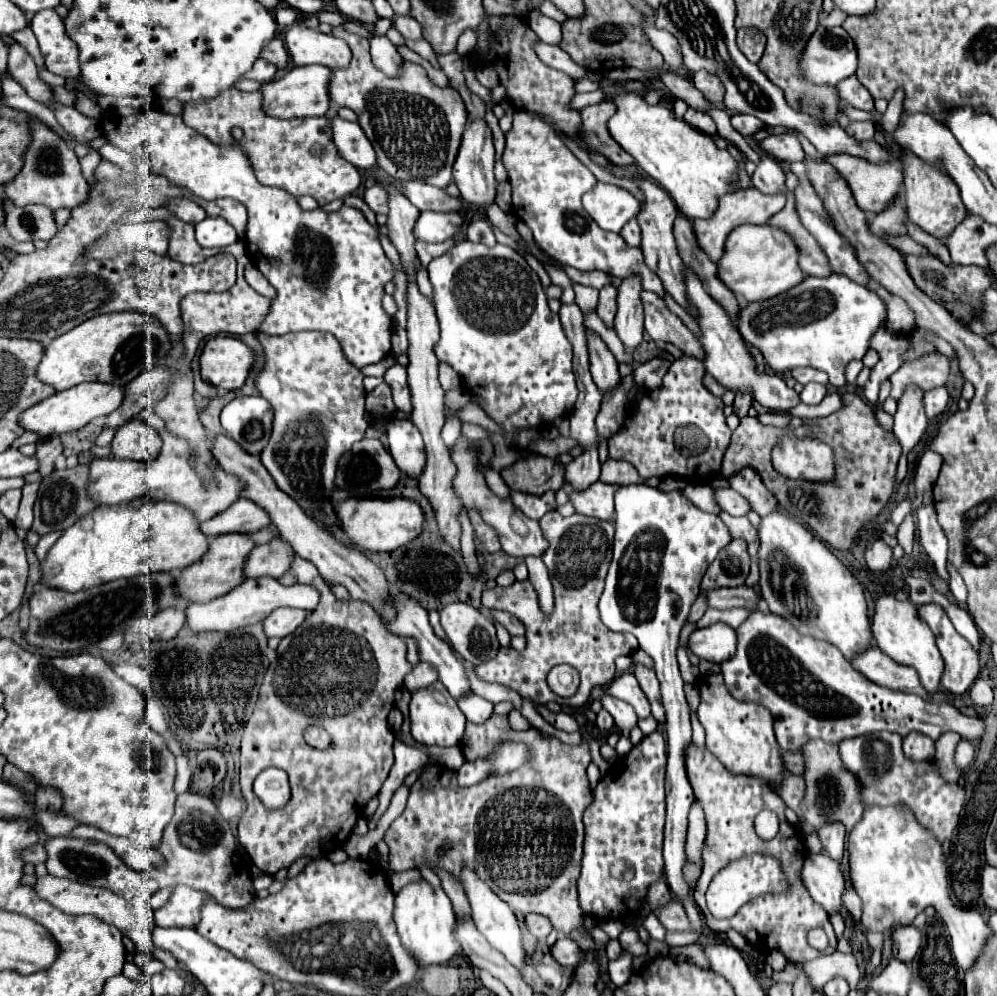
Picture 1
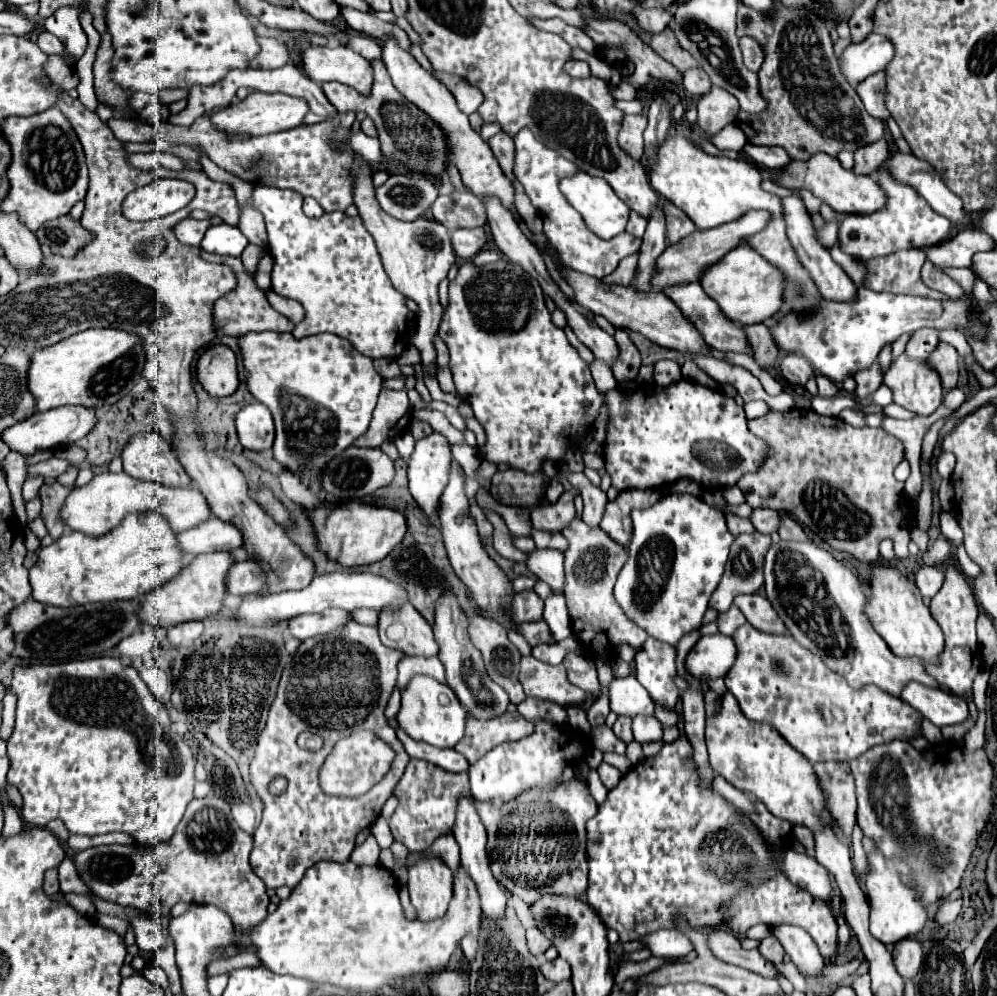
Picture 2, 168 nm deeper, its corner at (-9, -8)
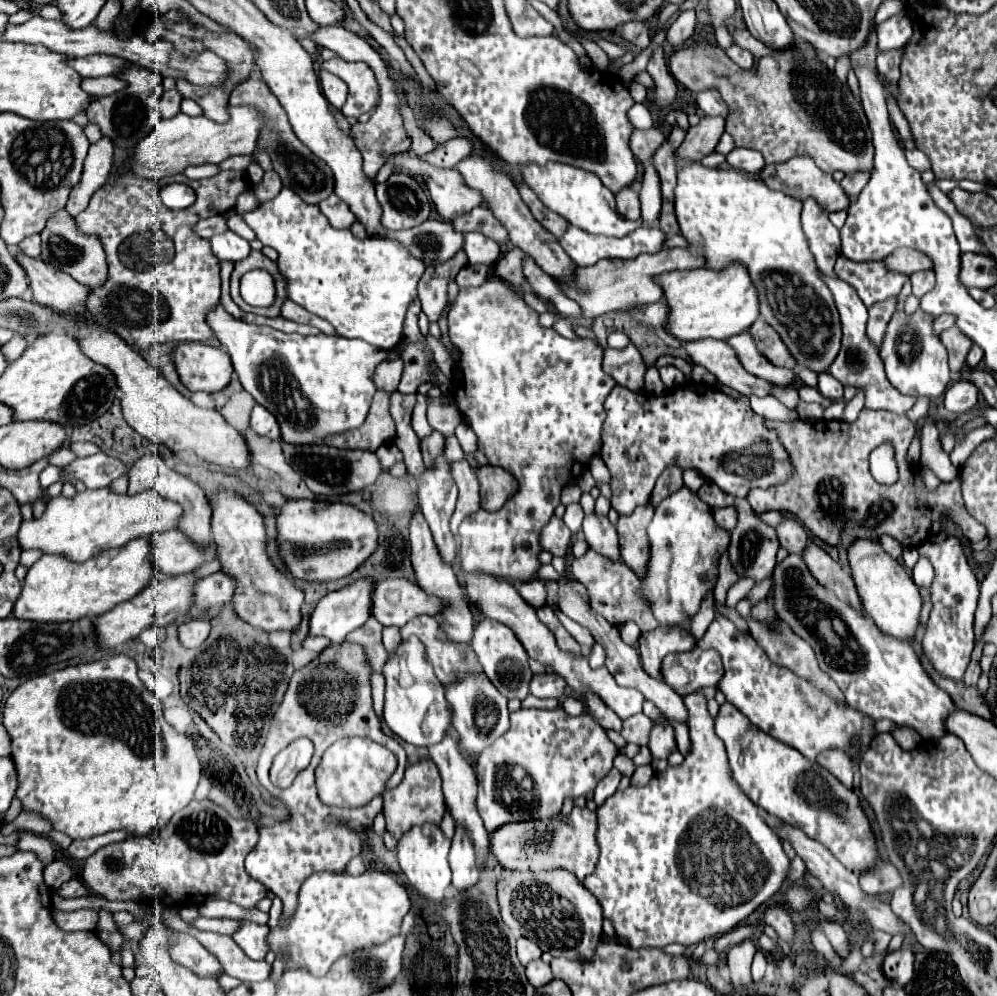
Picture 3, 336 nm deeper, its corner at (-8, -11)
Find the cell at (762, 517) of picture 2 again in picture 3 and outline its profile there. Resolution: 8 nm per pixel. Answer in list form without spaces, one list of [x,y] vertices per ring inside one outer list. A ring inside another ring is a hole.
[[[785,518],[779,526],[777,526],[777,534],[781,540],[781,546],[787,548],[793,554],[803,554],[803,550],[813,542],[811,536],[807,534],[807,530],[793,518]]]

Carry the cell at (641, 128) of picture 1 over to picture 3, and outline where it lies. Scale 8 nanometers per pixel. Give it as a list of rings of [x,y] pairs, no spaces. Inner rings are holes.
[[[685,162],[677,172],[675,212],[681,234],[705,258],[711,270],[723,270],[731,262],[741,262],[757,288],[761,318],[781,336],[797,366],[817,374],[825,372],[841,348],[841,320],[833,302],[833,294],[821,280],[815,258],[809,250],[807,236],[801,228],[801,202],[777,190],[769,190],[757,176],[733,168],[705,168],[699,162]]]

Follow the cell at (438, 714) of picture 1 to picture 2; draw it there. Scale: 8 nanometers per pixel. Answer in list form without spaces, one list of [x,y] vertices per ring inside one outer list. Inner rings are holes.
[[[416,675],[410,685],[402,691],[402,707],[400,713],[396,715],[398,725],[416,741],[426,741],[434,747],[456,747],[458,741],[464,737],[464,727],[466,727],[466,709],[454,695],[454,691],[448,685],[438,683],[432,677],[426,675]],[[440,697],[448,697],[448,705],[440,703]]]

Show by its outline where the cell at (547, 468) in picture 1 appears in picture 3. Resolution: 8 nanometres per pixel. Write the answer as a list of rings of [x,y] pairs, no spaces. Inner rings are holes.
[[[479,466],[475,468],[475,476],[481,490],[483,510],[499,510],[513,496],[513,492],[517,492],[517,480],[499,466]]]

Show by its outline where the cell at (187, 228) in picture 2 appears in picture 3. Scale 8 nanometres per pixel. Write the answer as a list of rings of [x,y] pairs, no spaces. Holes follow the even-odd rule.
[[[213,216],[213,218],[201,220],[201,222],[195,226],[195,230],[197,230],[197,234],[199,234],[201,238],[211,238],[211,236],[215,236],[215,234],[227,232],[229,228],[227,228],[225,216]]]

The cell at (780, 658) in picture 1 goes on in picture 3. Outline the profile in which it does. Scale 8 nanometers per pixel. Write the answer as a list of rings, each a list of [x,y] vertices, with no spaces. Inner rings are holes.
[[[717,614],[717,618],[711,622],[709,630],[703,634],[697,646],[703,650],[713,648],[721,654],[725,674],[717,688],[725,694],[727,702],[733,704],[741,714],[745,714],[757,728],[761,728],[775,740],[799,750],[805,758],[815,760],[815,756],[827,748],[841,748],[851,756],[849,740],[853,736],[861,738],[863,752],[865,746],[869,746],[869,742],[873,740],[873,718],[849,708],[849,704],[837,706],[837,702],[829,702],[829,698],[825,698],[821,690],[809,686],[809,682],[797,678],[791,670],[773,666],[755,638],[741,634],[735,624],[721,614]]]

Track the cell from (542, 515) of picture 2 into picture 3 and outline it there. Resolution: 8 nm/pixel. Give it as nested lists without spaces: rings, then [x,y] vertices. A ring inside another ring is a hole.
[[[553,516],[551,522],[541,532],[541,546],[543,550],[553,552],[555,556],[567,558],[569,556],[569,544],[571,544],[571,530],[563,524],[561,518]]]

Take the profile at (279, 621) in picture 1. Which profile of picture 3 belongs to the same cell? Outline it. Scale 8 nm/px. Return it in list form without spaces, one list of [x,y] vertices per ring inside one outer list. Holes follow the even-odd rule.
[[[359,578],[349,586],[343,586],[339,590],[325,594],[311,614],[311,620],[309,620],[311,634],[313,636],[327,636],[331,642],[343,642],[349,632],[363,626],[367,622],[367,618],[371,616],[373,588],[375,588],[373,578]]]

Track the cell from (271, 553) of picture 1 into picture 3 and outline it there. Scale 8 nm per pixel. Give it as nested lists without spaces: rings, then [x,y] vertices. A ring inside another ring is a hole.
[[[215,572],[207,578],[197,580],[197,584],[193,588],[191,612],[193,610],[209,610],[209,608],[215,608],[219,604],[231,602],[233,586],[235,586],[233,578],[225,576],[223,572]]]

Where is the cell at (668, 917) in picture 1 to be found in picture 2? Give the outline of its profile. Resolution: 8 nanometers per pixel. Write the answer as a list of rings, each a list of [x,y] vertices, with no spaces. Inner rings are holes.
[[[706,929],[706,943],[708,943],[708,949],[720,959],[720,961],[726,961],[726,963],[732,963],[732,965],[738,965],[738,967],[746,967],[750,971],[756,971],[760,975],[766,975],[766,977],[774,977],[776,979],[776,969],[774,965],[770,965],[760,953],[758,949],[752,949],[752,951],[746,951],[740,947],[740,941],[724,931],[724,929]]]

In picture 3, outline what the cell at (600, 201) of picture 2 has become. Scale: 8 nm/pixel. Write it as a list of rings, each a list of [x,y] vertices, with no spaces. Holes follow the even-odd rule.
[[[547,162],[545,166],[539,164],[519,164],[523,182],[539,196],[539,200],[551,208],[553,212],[561,214],[565,220],[569,220],[573,226],[589,232],[589,234],[601,234],[601,236],[627,236],[629,232],[643,226],[643,220],[631,222],[627,218],[621,218],[615,210],[615,196],[609,192],[607,186],[597,178],[597,174],[569,166],[559,162]]]

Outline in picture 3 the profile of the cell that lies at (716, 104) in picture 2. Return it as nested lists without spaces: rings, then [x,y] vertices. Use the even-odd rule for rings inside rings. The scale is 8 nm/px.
[[[703,116],[697,126],[691,126],[687,130],[683,144],[677,148],[677,160],[701,162],[703,156],[707,156],[715,150],[723,132],[725,132],[725,120],[723,118]]]

